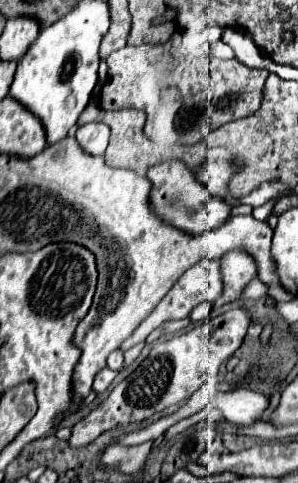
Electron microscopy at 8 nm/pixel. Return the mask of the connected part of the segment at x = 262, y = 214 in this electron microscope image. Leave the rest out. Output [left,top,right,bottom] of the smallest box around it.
[252,197,280,219]

